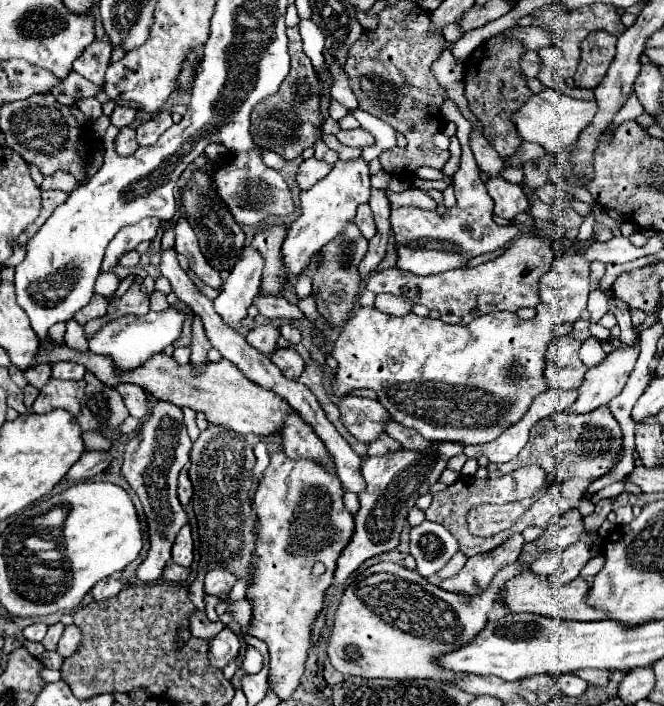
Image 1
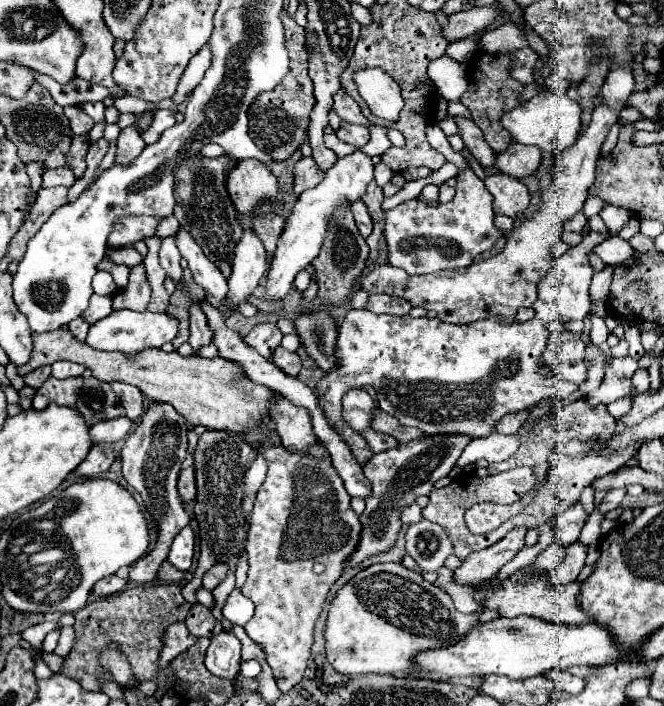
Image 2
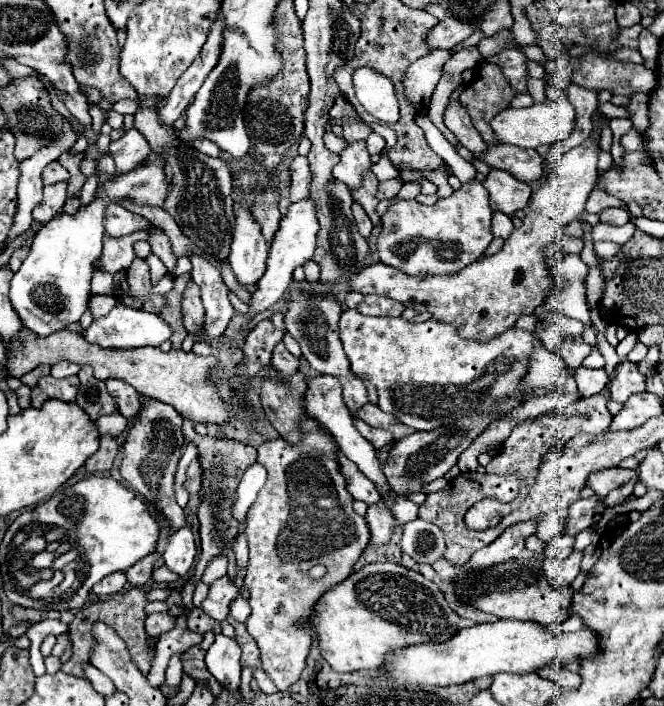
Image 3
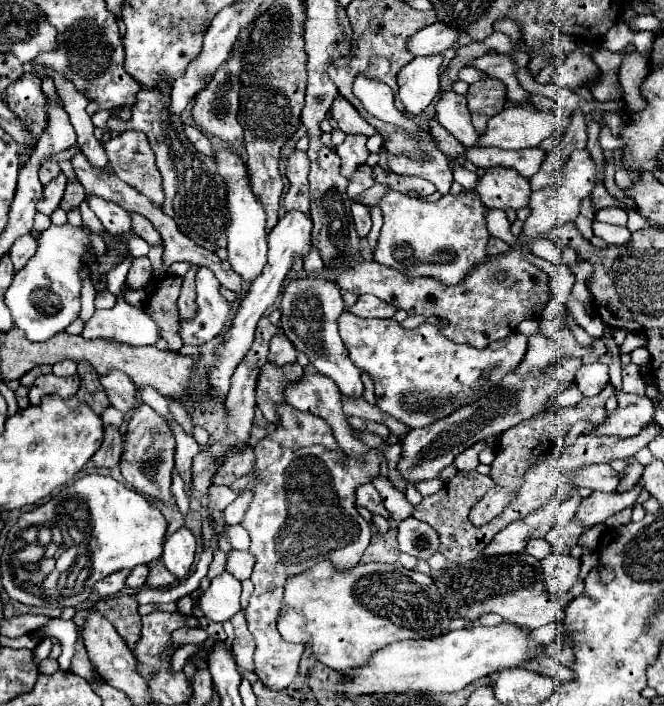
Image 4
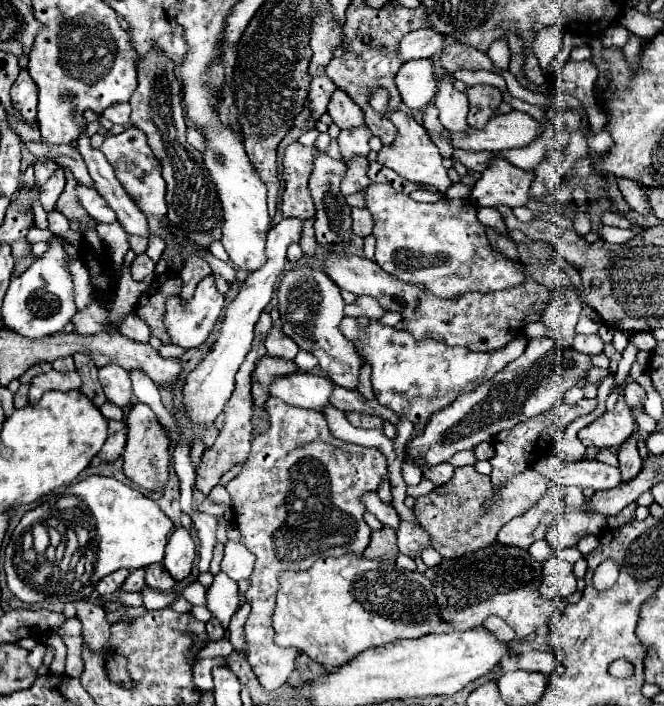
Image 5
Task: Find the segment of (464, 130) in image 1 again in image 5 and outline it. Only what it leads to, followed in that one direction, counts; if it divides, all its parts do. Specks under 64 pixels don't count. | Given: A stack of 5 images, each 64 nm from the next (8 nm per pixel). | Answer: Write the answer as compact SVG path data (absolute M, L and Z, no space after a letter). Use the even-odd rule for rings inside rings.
M370 184L366 188L366 198L366 208L374 218L374 260L388 274L404 282L422 284L426 290L444 298L454 298L472 290L504 290L524 280L521 262L490 248L486 228L478 220L478 208L470 200L442 198L434 204L422 204L396 192L388 184Z

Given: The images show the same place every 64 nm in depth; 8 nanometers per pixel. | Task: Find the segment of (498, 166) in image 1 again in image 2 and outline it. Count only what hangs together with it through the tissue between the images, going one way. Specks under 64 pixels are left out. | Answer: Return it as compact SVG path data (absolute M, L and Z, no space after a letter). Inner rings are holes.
M454 116L454 122L458 124L458 132L460 132L466 148L470 150L470 154L480 162L482 168L492 168L496 162L496 154L484 140L482 130L472 120L466 120L462 116Z

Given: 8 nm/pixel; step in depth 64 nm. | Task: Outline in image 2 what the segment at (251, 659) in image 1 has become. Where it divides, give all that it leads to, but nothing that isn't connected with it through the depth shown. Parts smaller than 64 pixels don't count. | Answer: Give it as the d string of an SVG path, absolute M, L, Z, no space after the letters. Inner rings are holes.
M256 660L241 662L240 674L247 678L255 678L261 672L261 666Z

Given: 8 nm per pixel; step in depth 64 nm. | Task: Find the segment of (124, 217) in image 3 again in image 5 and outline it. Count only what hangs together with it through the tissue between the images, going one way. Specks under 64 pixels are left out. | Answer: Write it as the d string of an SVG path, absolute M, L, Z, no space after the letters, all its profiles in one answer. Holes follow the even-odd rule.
M78 186L76 192L78 192L78 198L80 198L80 204L84 206L84 210L86 210L90 216L96 218L96 222L104 222L104 224L118 222L116 212L108 206L108 202L104 202L104 198L102 198L96 190Z

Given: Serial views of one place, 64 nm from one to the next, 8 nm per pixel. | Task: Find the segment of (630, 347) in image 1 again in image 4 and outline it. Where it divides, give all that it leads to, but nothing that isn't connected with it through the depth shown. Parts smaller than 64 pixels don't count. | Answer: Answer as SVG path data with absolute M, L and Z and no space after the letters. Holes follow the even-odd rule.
M628 364L622 368L622 392L646 394L646 382L636 364Z

